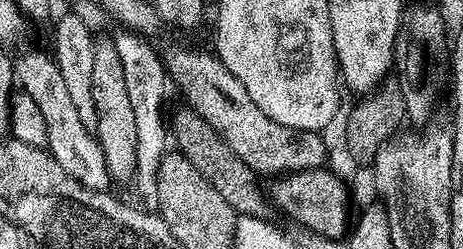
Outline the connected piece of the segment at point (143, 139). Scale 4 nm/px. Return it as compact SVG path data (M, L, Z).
M120 30L114 39L118 46L118 58L122 58L122 71L126 78L126 90L130 97L130 106L134 109L134 123L138 134L138 154L136 155L136 175L134 185L140 196L148 202L155 201L158 194L158 170L166 154L164 143L169 143L170 132L166 127L166 116L160 111L164 108L164 95L170 89L168 69L159 51L155 52L147 44L141 33L131 30Z

